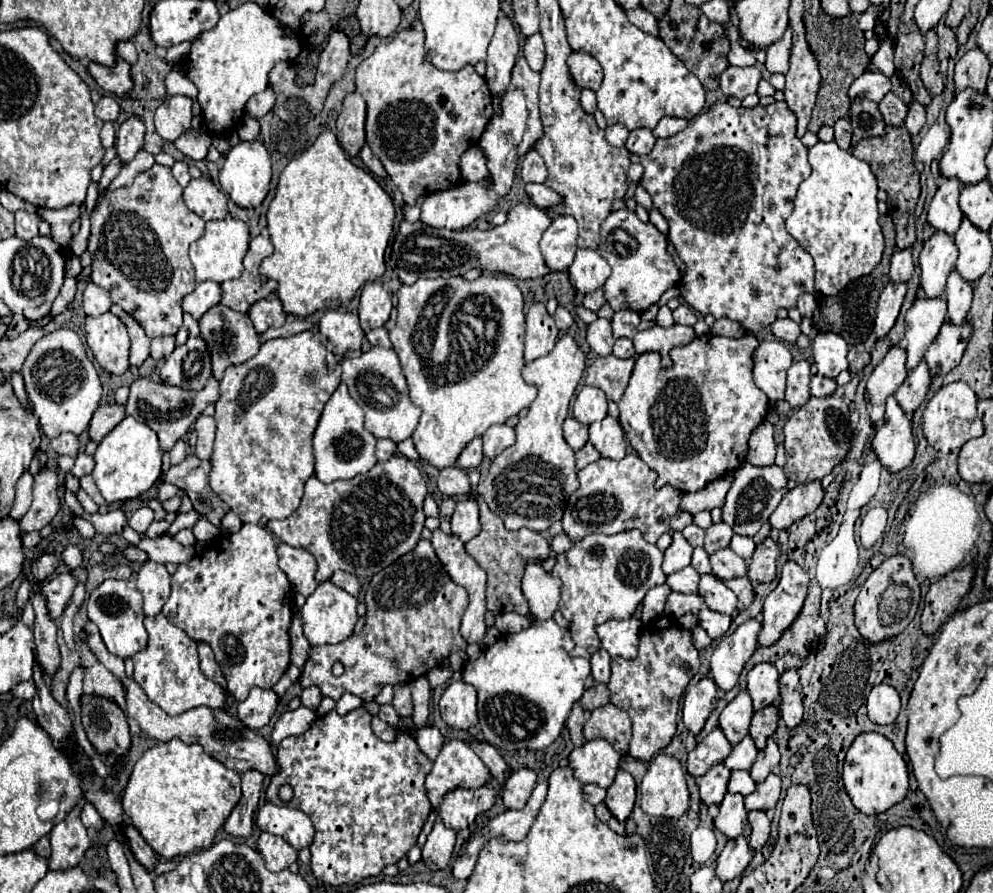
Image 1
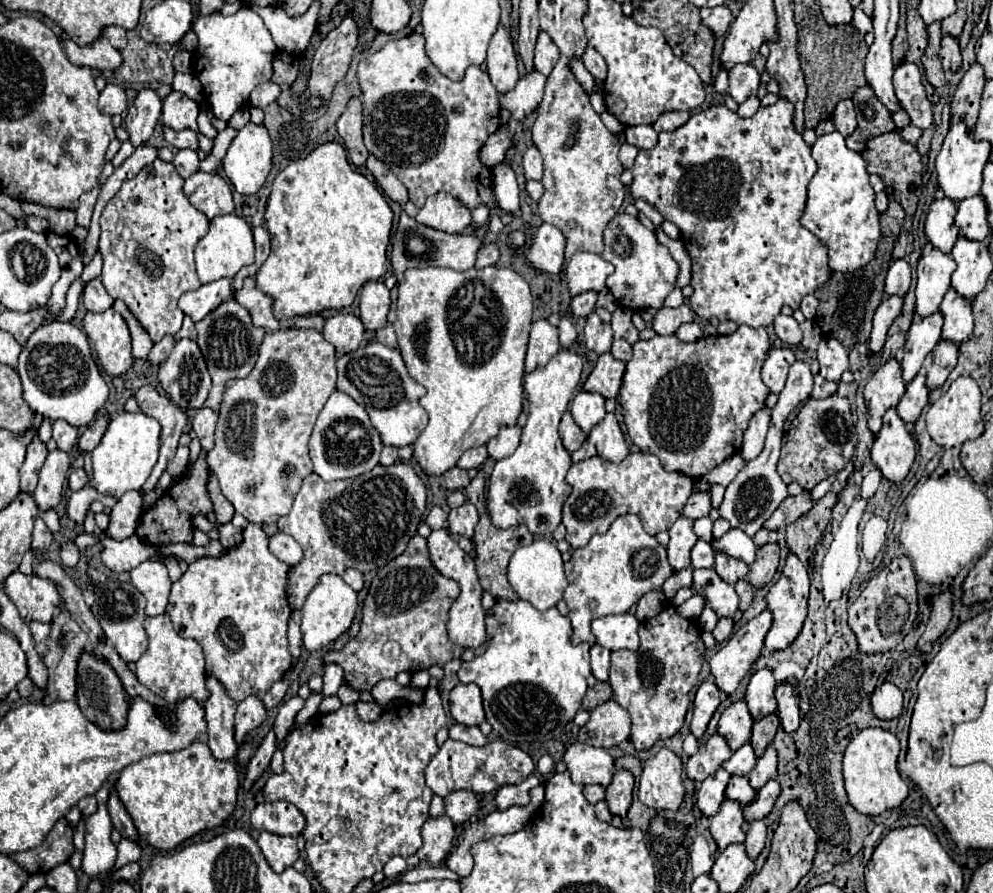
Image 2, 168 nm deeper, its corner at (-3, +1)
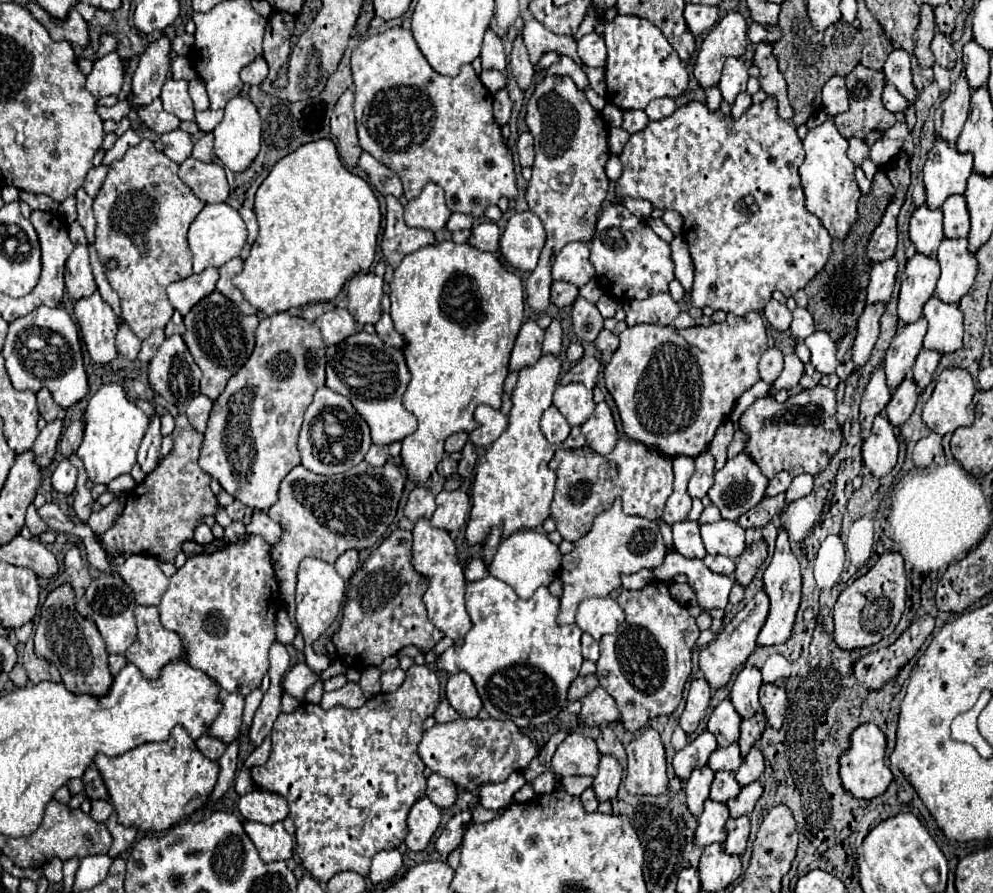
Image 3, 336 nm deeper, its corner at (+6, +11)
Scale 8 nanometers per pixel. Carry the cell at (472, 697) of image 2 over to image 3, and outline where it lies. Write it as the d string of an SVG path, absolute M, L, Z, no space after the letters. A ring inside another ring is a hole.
M455 673L447 681L447 691L445 691L451 707L461 715L461 717L477 717L481 711L481 699L477 695L477 689L473 685L473 679L467 673Z

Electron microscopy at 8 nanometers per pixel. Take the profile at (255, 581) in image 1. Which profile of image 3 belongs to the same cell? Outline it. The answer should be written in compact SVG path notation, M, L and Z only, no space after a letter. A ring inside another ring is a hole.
M249 535L245 543L227 545L211 555L193 555L169 579L169 589L161 597L159 617L165 629L175 631L185 647L185 657L191 667L213 677L227 693L249 695L261 685L269 669L269 647L275 641L275 619L281 609L279 585L271 565L269 543L257 535Z

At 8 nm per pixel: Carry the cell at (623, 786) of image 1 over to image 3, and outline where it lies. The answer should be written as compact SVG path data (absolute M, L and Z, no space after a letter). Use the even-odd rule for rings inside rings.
M603 755L599 761L599 771L593 779L593 791L599 801L611 801L617 795L621 783L621 765L615 757Z

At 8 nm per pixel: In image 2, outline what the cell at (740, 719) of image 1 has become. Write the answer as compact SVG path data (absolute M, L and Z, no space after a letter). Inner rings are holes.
M736 701L730 707L722 711L720 723L718 723L718 733L728 741L730 749L736 751L744 743L750 741L750 731L752 731L752 715L748 711L748 705L744 701Z

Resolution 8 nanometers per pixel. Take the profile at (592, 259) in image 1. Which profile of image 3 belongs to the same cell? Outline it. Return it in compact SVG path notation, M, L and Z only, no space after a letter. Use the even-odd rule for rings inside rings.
M567 243L553 261L551 275L555 281L565 281L575 287L583 287L595 277L595 269L589 261L589 247L585 243Z

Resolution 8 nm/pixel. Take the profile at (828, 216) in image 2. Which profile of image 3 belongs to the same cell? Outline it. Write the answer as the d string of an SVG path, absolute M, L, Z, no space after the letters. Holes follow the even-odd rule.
M827 119L823 125L811 129L803 141L805 149L805 161L799 167L801 185L805 191L805 205L807 209L821 219L825 229L831 233L831 237L845 239L847 231L857 219L857 201L861 197L861 191L855 181L855 163L849 161L847 153L847 139L841 137L835 123Z

